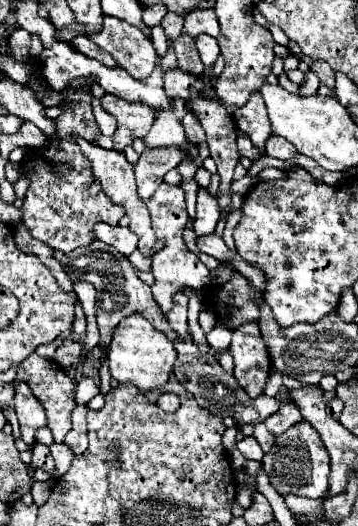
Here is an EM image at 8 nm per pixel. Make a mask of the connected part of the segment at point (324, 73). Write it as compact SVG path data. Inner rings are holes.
M317 60L317 62L313 62L311 64L311 70L319 76L319 80L321 80L321 84L325 84L325 86L335 88L335 72L332 68L327 64L327 62L321 62L321 60Z

